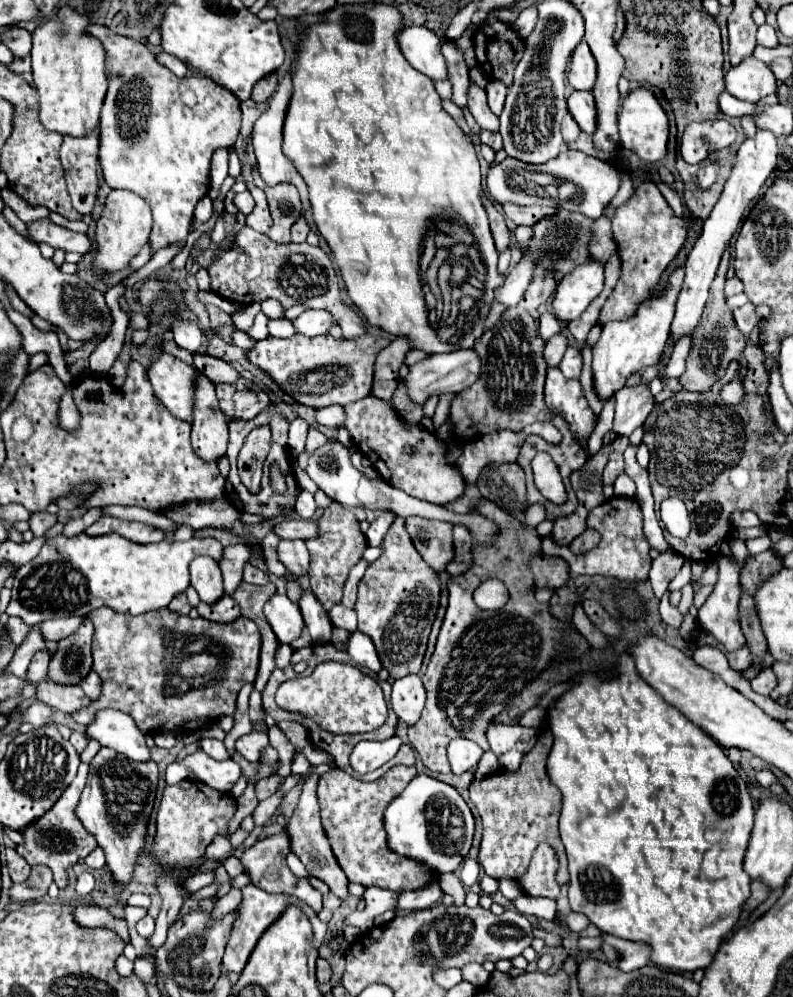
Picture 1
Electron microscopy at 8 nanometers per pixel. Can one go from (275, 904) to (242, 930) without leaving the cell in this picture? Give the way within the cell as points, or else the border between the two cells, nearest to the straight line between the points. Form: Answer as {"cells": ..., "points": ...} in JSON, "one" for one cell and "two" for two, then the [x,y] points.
{"cells":"one","points":[[258,908]]}

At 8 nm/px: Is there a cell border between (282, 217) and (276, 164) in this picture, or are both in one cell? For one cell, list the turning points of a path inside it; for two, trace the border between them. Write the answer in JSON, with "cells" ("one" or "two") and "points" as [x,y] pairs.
{"cells":"two","points":[[261,183],[269,189],[280,184],[295,186],[300,193],[300,200],[302,202],[300,217]]}

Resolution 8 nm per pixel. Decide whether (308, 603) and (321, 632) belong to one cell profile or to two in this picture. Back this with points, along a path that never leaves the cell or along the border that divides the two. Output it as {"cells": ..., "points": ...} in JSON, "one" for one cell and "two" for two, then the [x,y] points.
{"cells":"one","points":[[313,618]]}

